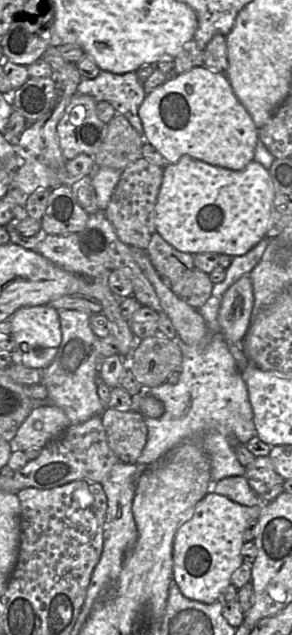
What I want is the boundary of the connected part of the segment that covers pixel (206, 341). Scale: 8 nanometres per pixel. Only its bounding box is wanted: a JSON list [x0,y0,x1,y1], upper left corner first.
[137,237,268,482]

